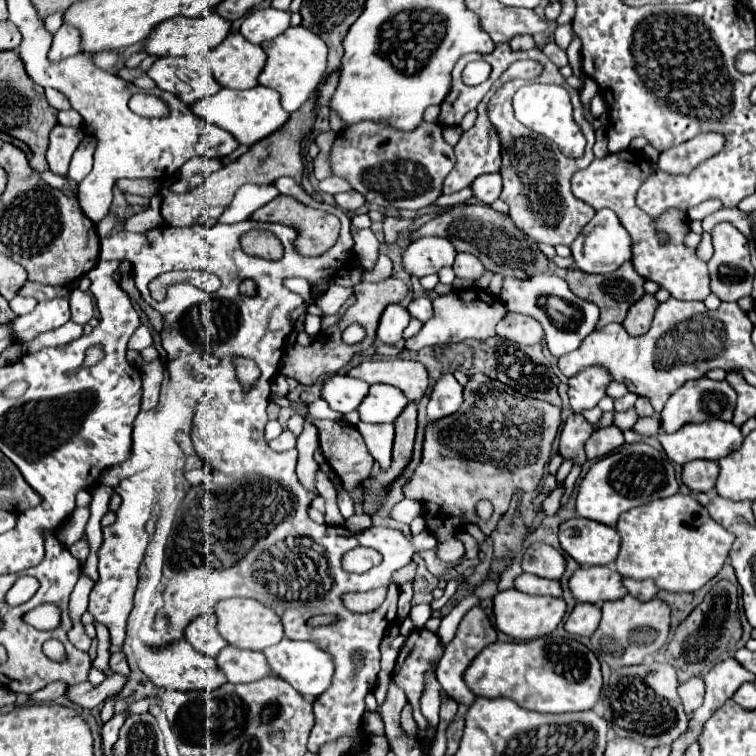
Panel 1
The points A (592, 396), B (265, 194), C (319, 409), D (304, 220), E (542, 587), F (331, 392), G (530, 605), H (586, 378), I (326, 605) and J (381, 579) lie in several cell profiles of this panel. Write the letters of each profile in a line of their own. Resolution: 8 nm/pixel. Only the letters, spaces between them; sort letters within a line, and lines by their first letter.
A H
B
C
D
E
F
G
I J

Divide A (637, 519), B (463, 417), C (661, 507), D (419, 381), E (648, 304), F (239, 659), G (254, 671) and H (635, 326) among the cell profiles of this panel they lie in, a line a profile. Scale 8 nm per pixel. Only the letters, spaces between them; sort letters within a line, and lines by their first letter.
A C
B
D
E H
F G

